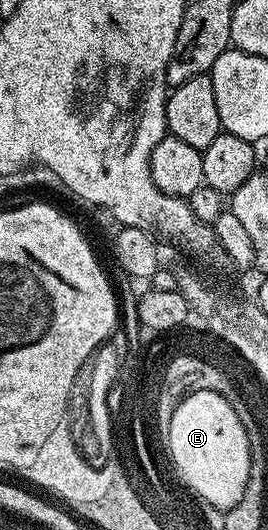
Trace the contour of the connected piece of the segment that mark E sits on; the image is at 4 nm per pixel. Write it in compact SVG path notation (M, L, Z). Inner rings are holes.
M212 391L188 395L178 404L171 419L171 453L175 466L187 487L217 506L236 507L248 487L248 433L240 423L240 413L228 401Z

